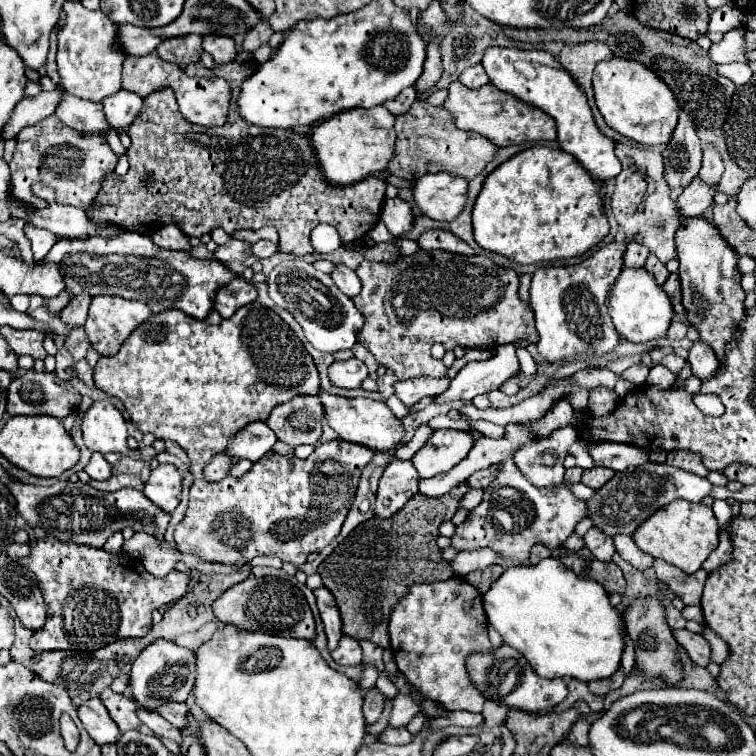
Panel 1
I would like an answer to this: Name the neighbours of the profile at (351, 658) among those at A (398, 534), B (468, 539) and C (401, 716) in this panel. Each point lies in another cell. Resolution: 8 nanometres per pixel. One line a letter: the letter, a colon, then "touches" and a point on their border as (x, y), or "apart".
A: touches (351, 637)
B: apart
C: apart

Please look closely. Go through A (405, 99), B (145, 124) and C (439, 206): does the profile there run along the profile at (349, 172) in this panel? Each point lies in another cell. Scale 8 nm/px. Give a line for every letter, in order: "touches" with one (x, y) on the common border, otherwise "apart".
A: touches (388, 110)
B: touches (322, 172)
C: apart

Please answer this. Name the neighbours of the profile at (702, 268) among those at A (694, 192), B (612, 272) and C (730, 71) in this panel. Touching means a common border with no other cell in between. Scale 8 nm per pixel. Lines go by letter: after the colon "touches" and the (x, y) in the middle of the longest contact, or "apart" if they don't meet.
A: touches (689, 217)
B: apart
C: apart

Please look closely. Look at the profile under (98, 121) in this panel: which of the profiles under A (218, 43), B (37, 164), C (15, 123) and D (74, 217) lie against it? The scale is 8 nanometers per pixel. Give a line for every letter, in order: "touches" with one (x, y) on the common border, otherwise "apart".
A: apart
B: touches (76, 129)
C: touches (59, 101)
D: apart

